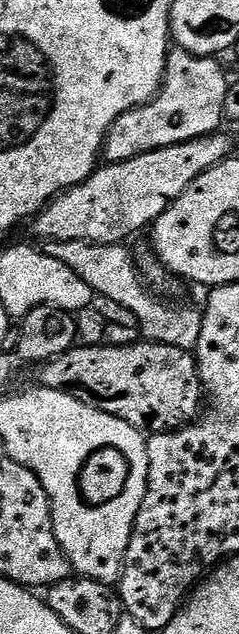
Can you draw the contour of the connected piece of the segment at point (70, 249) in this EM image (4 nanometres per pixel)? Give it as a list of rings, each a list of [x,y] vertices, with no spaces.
[[[48,241],[45,245],[48,255],[58,259],[60,263],[65,263],[69,271],[81,275],[81,279],[89,283],[95,294],[113,299],[114,302],[121,303],[121,307],[133,311],[137,325],[146,340],[157,341],[169,347],[181,347],[188,351],[194,350],[199,343],[203,326],[202,312],[198,308],[195,310],[191,305],[170,305],[169,302],[154,297],[137,268],[137,261],[131,258],[127,248],[126,244],[102,245],[88,241]]]

